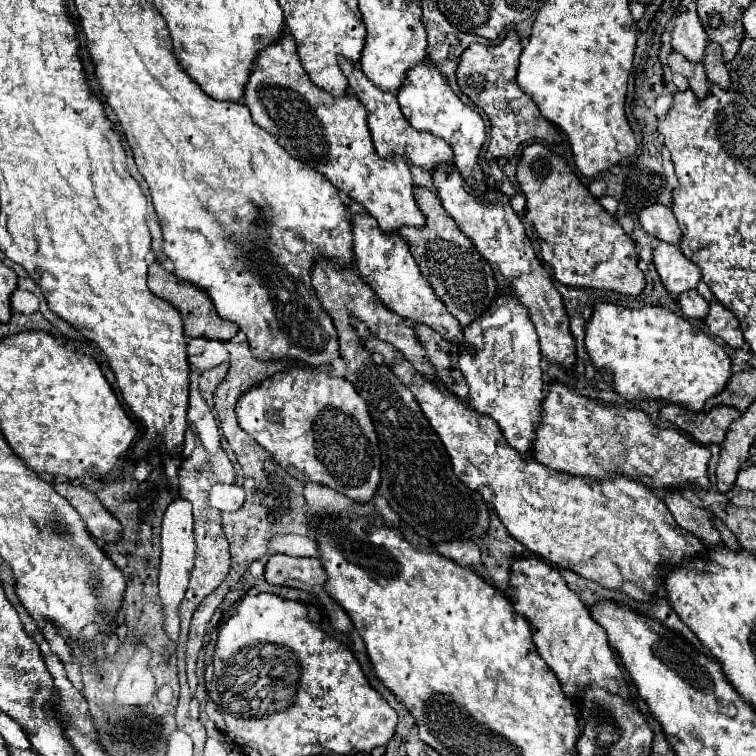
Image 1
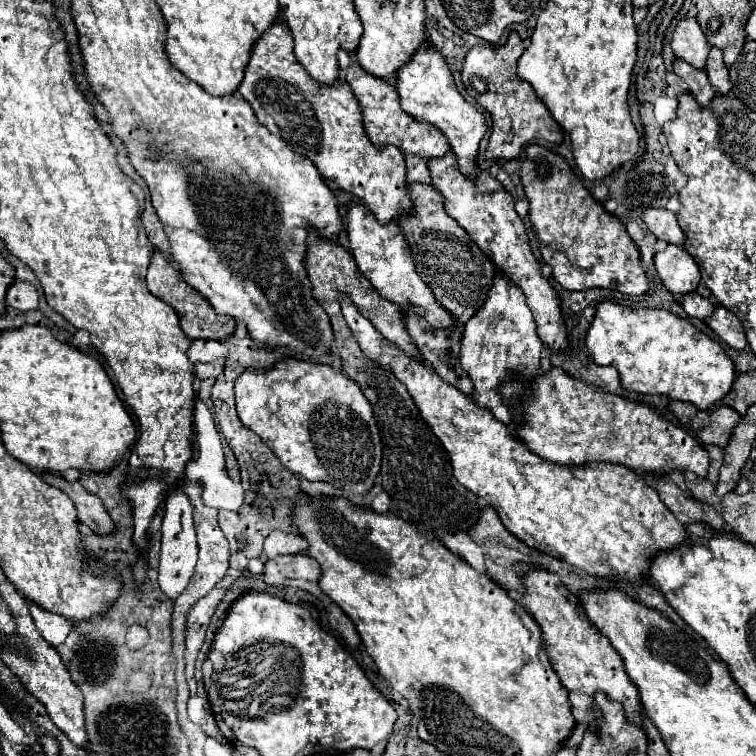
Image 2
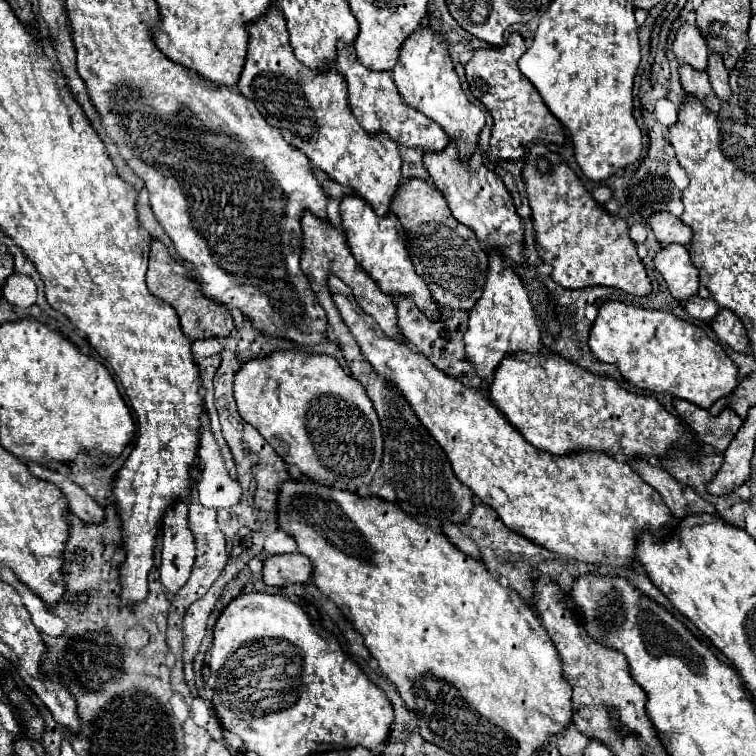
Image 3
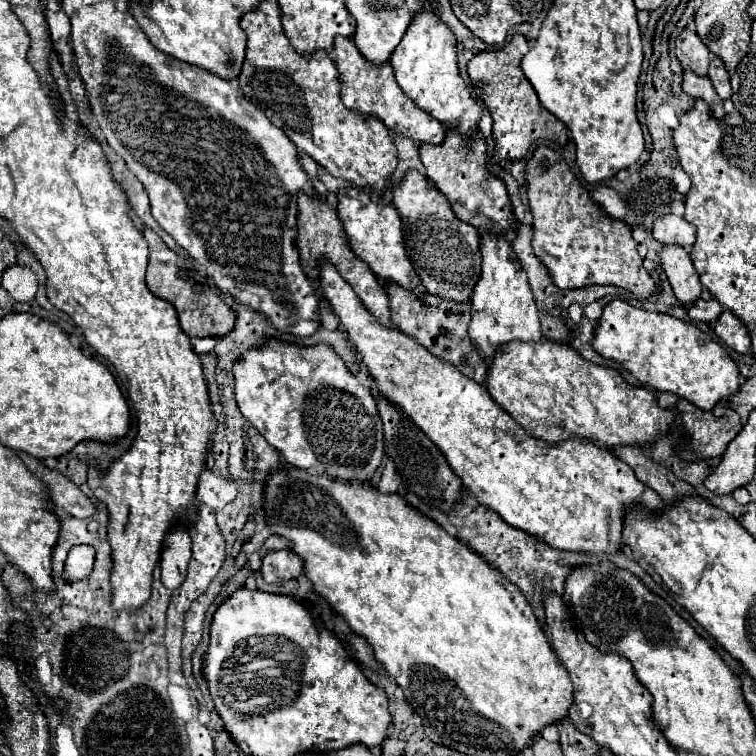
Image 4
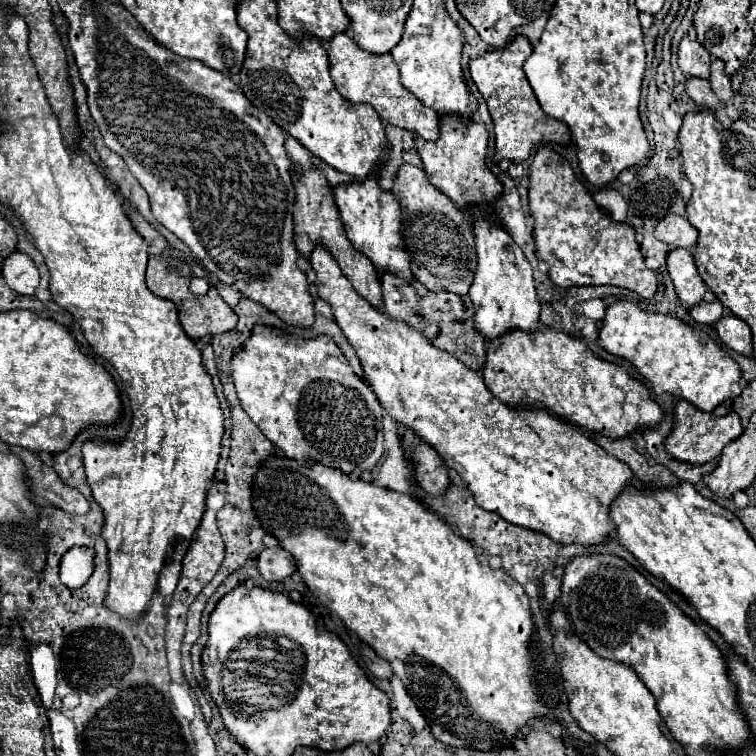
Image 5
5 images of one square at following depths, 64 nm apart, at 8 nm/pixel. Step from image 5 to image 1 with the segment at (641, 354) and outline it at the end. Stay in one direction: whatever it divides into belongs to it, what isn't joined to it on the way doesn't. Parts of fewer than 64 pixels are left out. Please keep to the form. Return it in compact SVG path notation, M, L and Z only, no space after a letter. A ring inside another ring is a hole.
M596 302L586 326L586 350L604 380L628 402L664 400L700 412L708 398L724 390L732 374L730 358L722 346L682 316L660 306L624 308Z

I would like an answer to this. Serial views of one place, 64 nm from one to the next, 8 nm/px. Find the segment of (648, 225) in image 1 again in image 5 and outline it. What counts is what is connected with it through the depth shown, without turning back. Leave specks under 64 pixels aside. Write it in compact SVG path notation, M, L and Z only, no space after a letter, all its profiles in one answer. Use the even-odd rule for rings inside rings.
M672 214L672 216L666 216L664 220L660 220L660 224L654 230L654 236L668 246L684 246L684 248L692 250L696 246L698 232L686 218Z

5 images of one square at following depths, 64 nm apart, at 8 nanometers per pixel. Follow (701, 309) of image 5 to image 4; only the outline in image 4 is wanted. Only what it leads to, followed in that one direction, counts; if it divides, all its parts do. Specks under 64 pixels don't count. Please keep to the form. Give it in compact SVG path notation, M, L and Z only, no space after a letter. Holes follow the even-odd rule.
M698 298L696 302L692 302L692 306L688 306L688 316L692 320L702 320L702 322L714 322L718 316L722 314L722 306L718 300L702 300Z

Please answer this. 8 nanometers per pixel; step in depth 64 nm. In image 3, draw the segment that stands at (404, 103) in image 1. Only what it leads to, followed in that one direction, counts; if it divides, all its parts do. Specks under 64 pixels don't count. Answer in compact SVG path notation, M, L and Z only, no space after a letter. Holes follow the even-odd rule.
M422 26L412 38L408 38L400 50L400 62L392 70L392 80L404 100L404 104L416 108L448 134L456 142L458 156L462 162L468 162L470 156L478 150L478 136L484 128L484 112L470 104L462 92L458 74L454 72L452 58L448 54L448 44L442 36L436 36L428 26Z

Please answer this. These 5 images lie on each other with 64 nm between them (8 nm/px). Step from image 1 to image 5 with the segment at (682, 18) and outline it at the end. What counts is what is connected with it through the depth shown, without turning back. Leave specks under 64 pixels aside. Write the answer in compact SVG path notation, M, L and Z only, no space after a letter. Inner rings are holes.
M688 34L678 44L678 66L686 76L708 78L710 76L710 54L698 40L692 40Z

